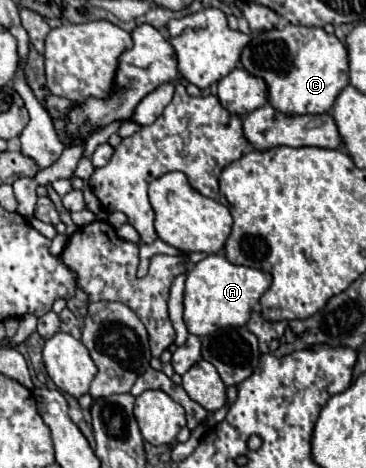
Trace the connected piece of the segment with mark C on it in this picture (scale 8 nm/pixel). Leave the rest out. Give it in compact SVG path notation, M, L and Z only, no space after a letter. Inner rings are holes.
M286 25L284 31L258 33L240 55L240 65L254 77L266 81L266 97L284 115L328 113L338 93L348 85L346 47L324 29Z

